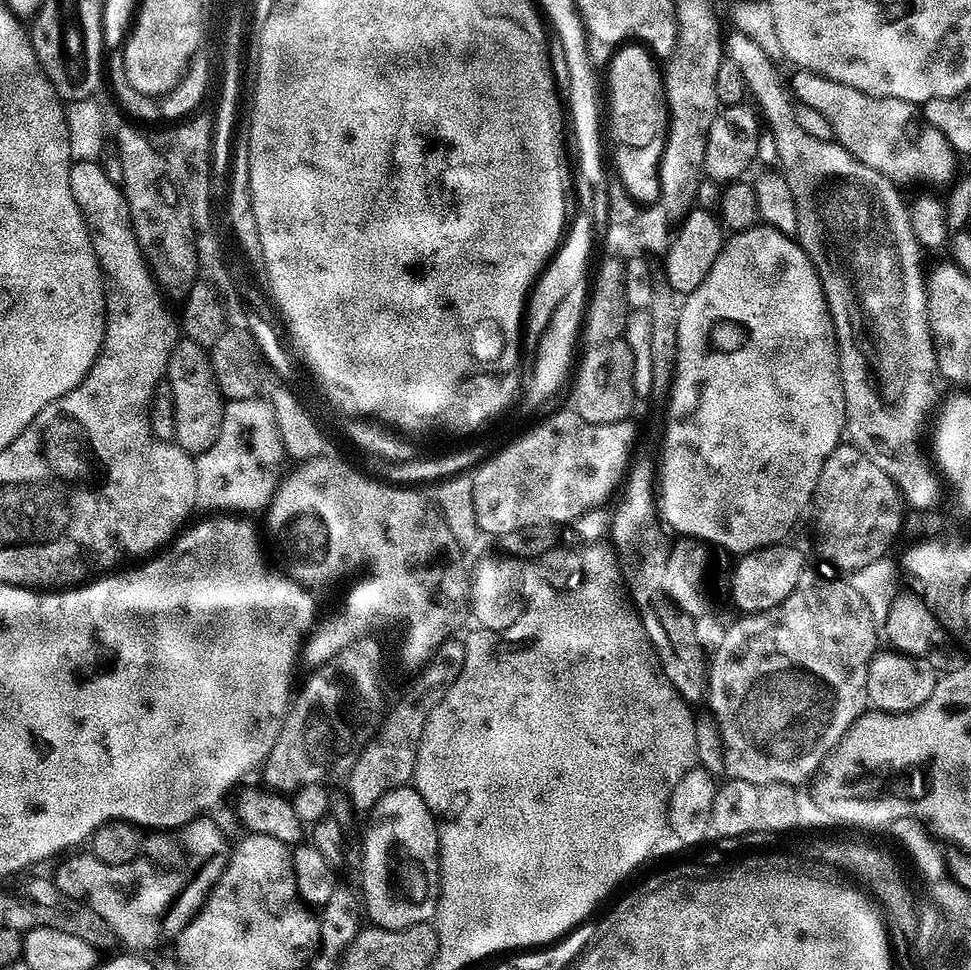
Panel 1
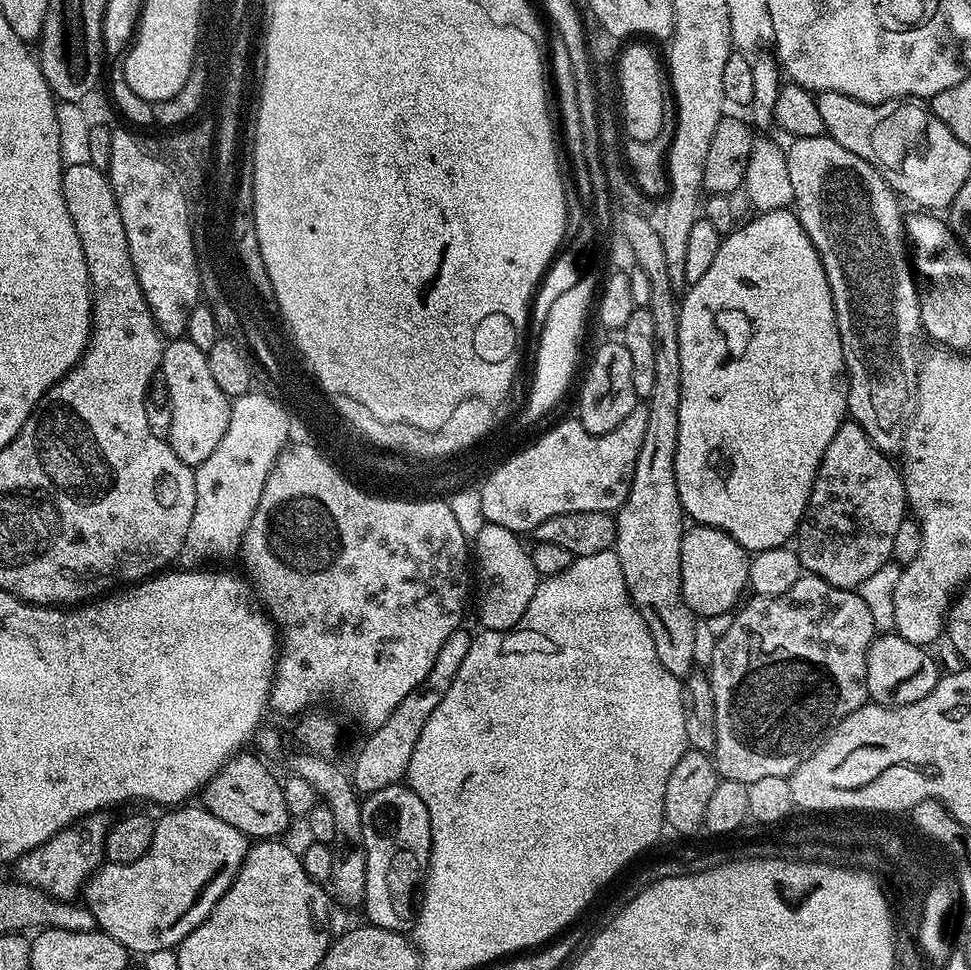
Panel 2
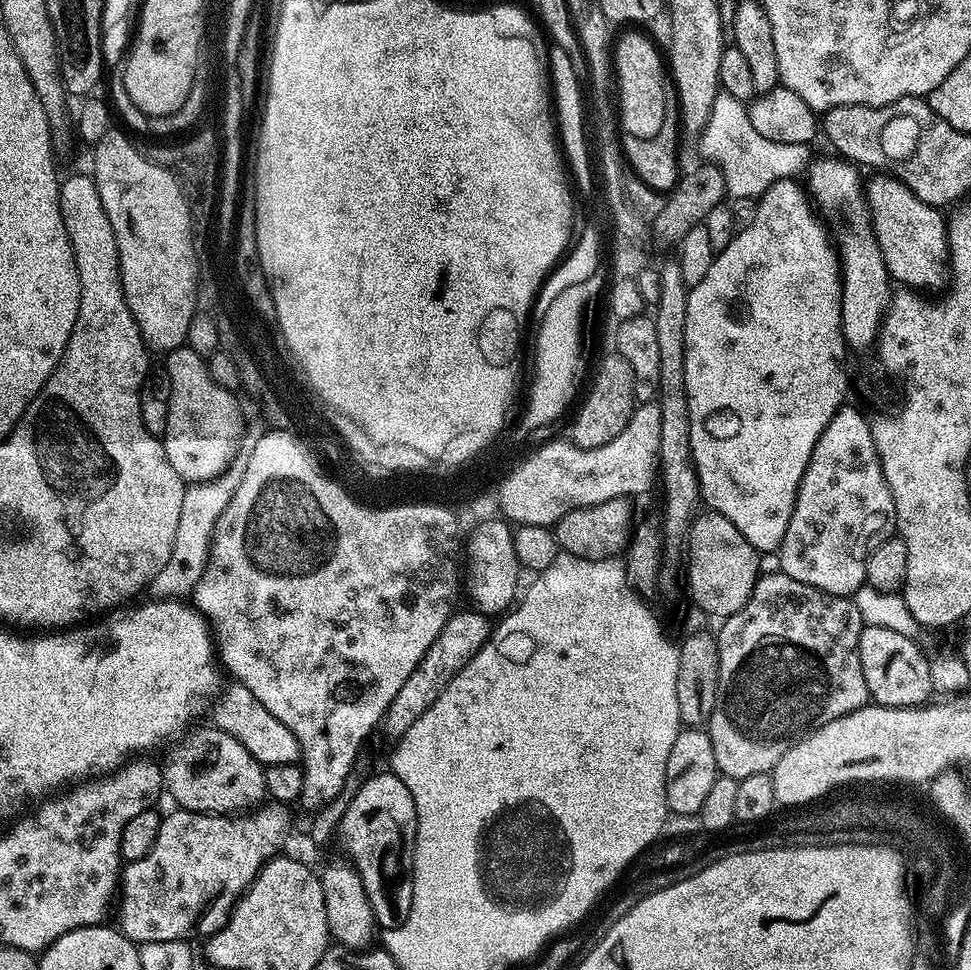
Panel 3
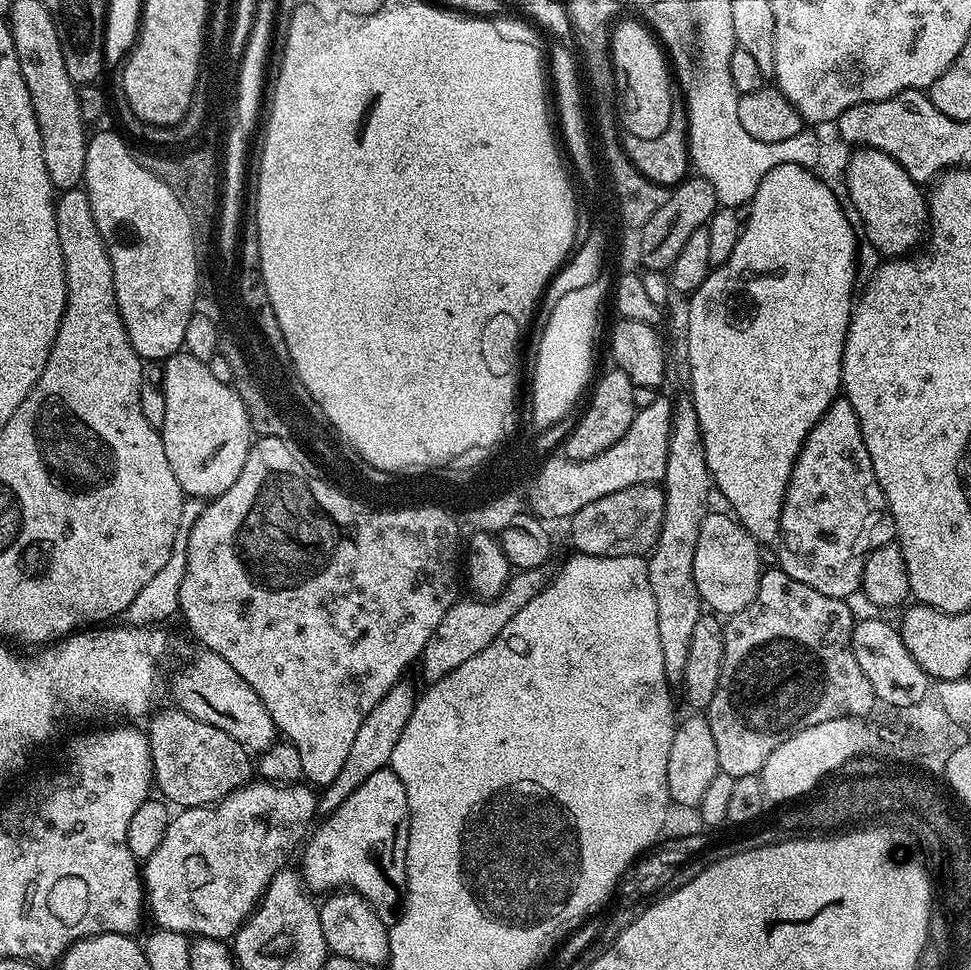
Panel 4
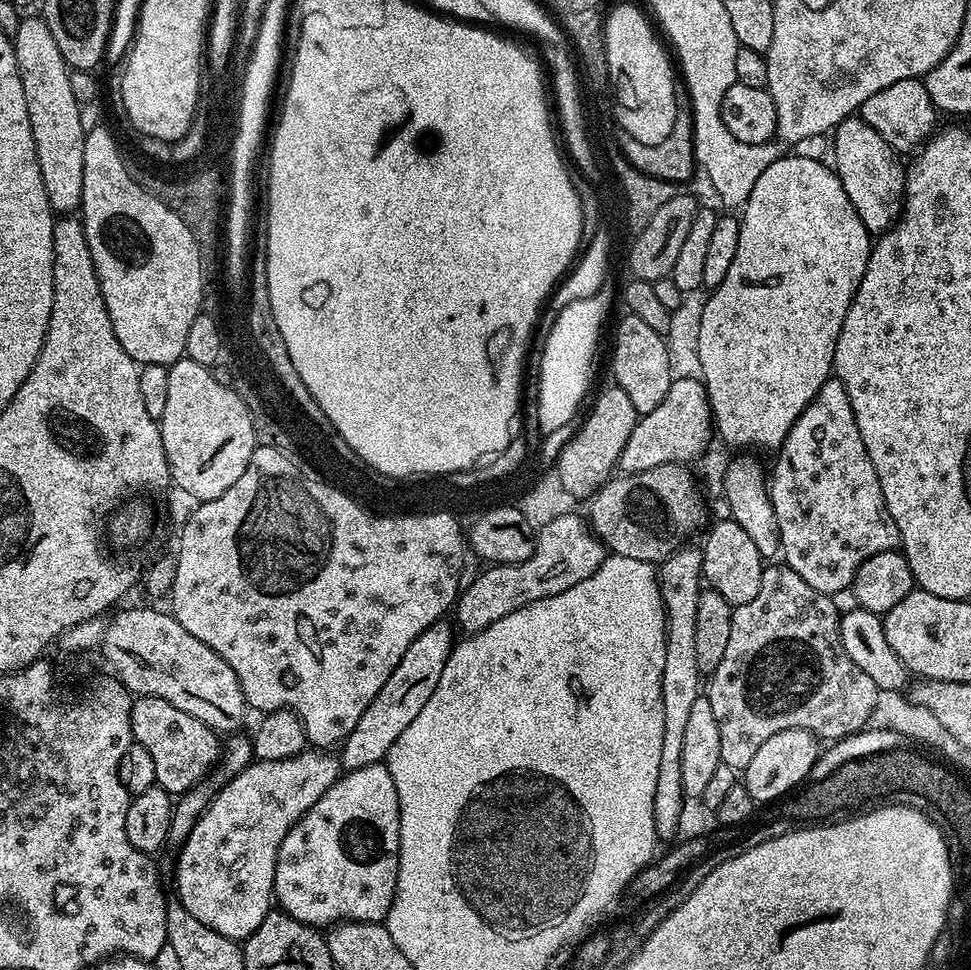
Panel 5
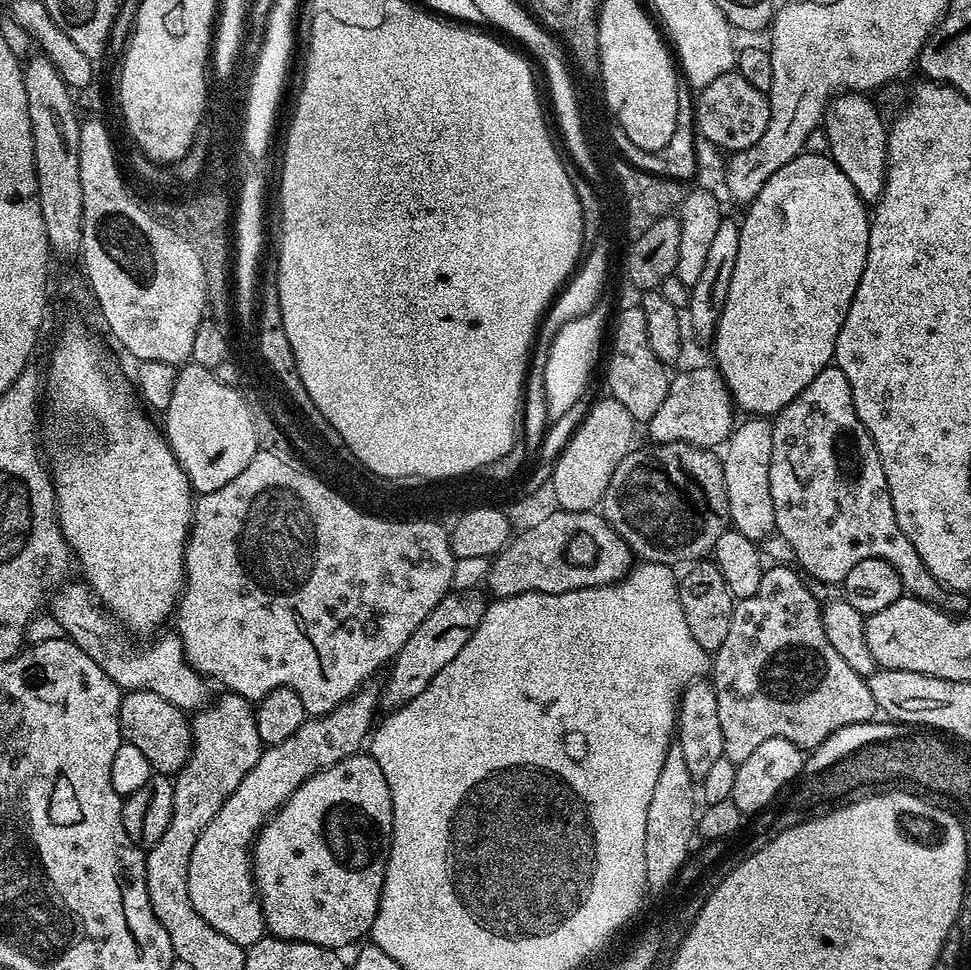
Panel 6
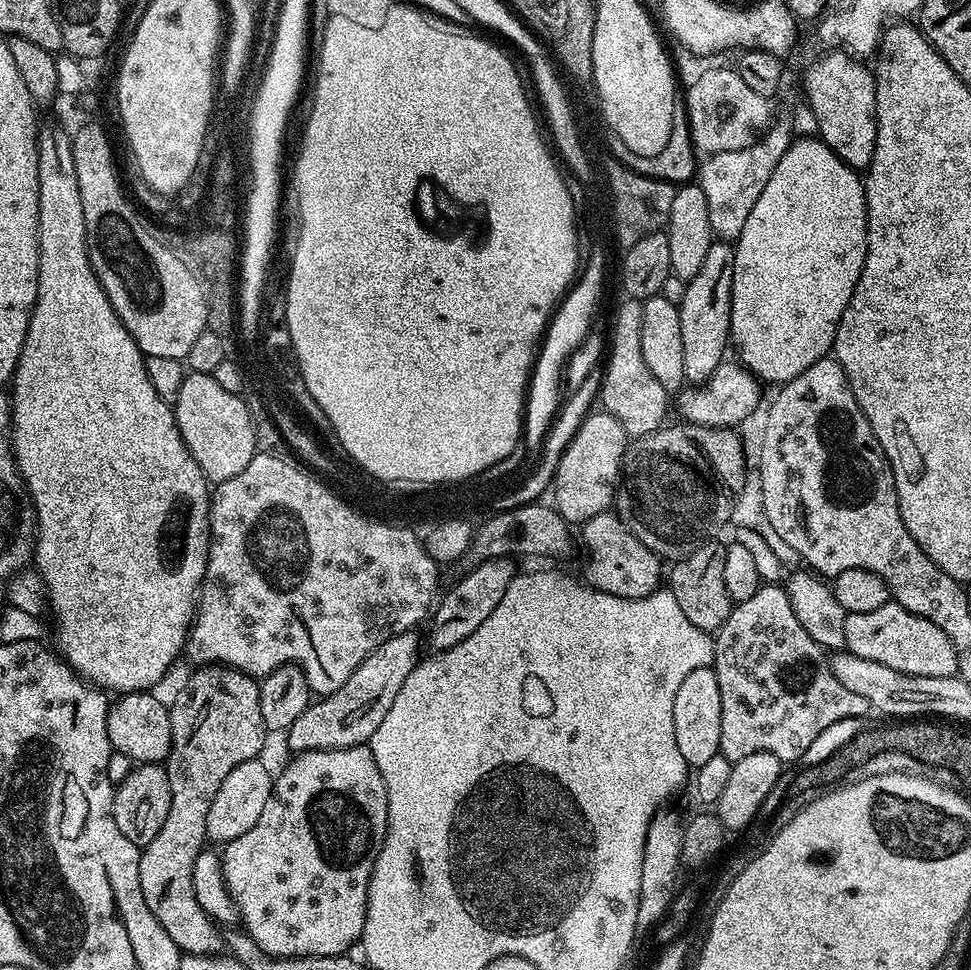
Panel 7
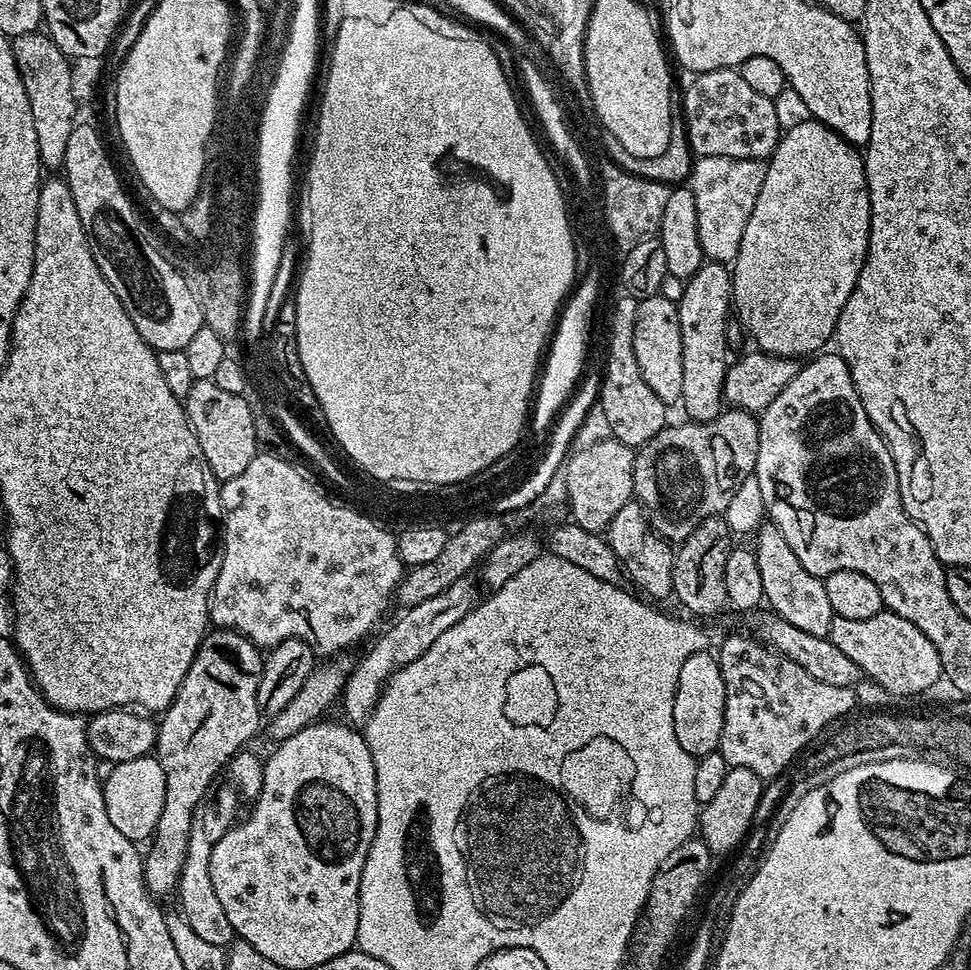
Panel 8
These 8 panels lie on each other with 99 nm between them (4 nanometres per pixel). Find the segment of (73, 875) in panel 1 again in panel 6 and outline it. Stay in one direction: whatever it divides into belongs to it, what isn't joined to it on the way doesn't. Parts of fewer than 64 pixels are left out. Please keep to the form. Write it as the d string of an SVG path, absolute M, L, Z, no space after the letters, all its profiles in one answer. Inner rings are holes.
M365 686L325 716L305 719L304 724L286 738L286 742L265 747L254 770L238 782L238 790L230 794L222 810L210 818L210 826L198 834L194 854L190 854L190 902L194 902L194 910L198 910L198 914L218 930L218 934L226 934L230 942L238 942L238 946L246 950L265 936L264 911L252 871L256 837L291 798L294 790L298 790L298 786L346 757L357 755L363 744L365 747L377 723L376 707L379 709L381 704L377 689L375 692L372 686Z

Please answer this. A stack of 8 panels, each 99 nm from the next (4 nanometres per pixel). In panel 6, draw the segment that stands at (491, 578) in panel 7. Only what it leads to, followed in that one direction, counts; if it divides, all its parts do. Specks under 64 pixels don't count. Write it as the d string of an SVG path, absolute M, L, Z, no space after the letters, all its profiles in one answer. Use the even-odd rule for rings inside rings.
M472 588L465 592L453 590L442 598L442 602L438 602L438 606L434 606L434 610L430 610L430 614L426 614L426 622L422 622L422 626L410 634L406 646L402 646L390 665L392 674L384 686L384 692L382 688L382 704L385 709L388 707L388 710L395 710L418 698L418 694L430 686L434 674L438 674L442 666L454 662L454 654L458 654L458 650L470 642L474 630L484 617L486 599L485 593L481 592L475 592Z

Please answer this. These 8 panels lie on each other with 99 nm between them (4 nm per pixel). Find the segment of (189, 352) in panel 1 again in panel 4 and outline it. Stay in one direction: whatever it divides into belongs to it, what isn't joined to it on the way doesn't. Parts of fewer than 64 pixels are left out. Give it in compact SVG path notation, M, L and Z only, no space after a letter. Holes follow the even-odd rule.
M183 350L162 364L166 394L166 422L159 428L166 462L188 498L215 498L234 486L248 451L254 443L247 408L232 384L223 384L210 374L207 362Z

